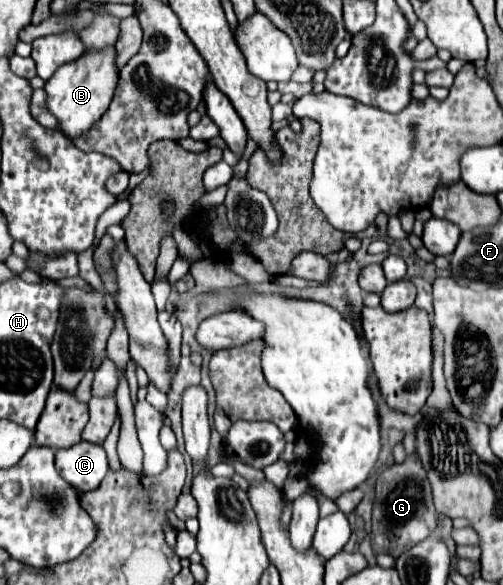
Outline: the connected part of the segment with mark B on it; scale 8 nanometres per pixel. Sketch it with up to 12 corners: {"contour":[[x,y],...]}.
{"contour":[[115,47],[87,49],[45,83],[69,137],[107,111],[119,81]]}

